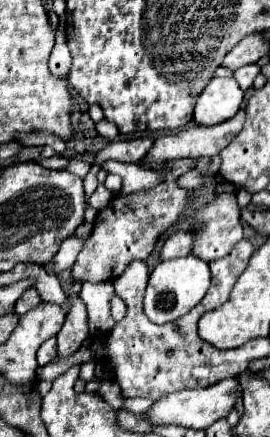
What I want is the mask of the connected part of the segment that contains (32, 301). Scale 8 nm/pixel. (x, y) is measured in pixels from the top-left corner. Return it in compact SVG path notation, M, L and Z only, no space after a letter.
M29 287L29 289L19 297L19 301L17 301L17 313L19 313L19 315L23 315L23 313L27 313L29 309L37 307L39 303L41 303L39 293L37 293L33 287Z

